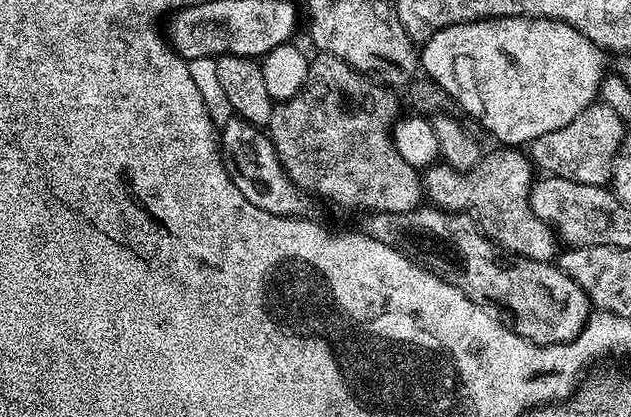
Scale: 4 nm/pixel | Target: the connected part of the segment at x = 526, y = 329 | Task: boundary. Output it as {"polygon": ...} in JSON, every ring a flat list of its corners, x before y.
{"polygon":[[422,206,422,228,434,228,434,232,442,232,442,236,458,236,458,240,462,240,462,248,466,248,466,256,470,256,470,268,474,268,474,284,466,284,466,288,470,288,470,300,492,318,499,320,504,328,510,328,520,334,520,338,531,340,534,344,563,344,576,338,592,315,590,297,582,287,568,274,560,271,557,263,529,260,523,256,497,256,493,248,495,245,485,235,482,237,478,233,477,226,468,217,466,214,444,212,433,206]]}

